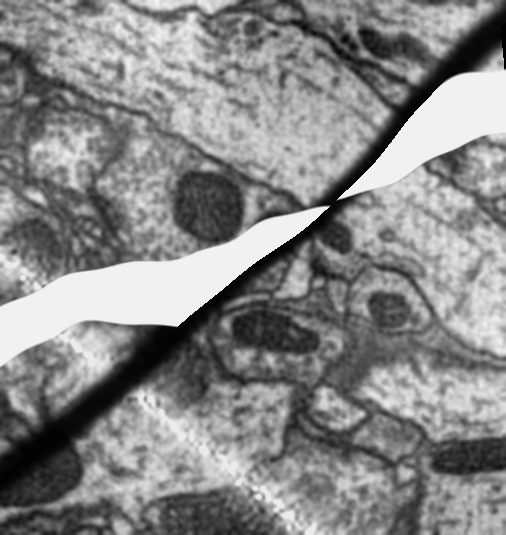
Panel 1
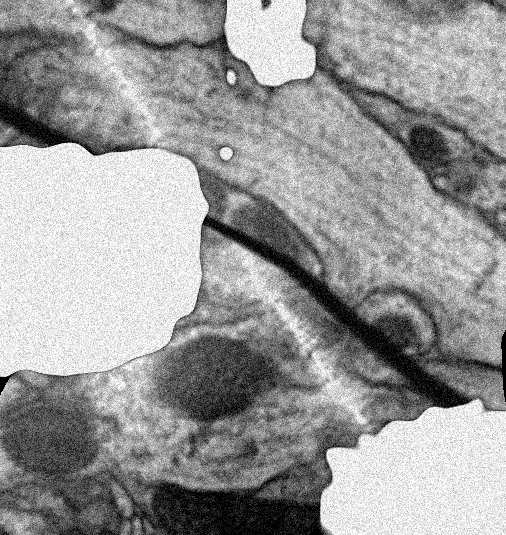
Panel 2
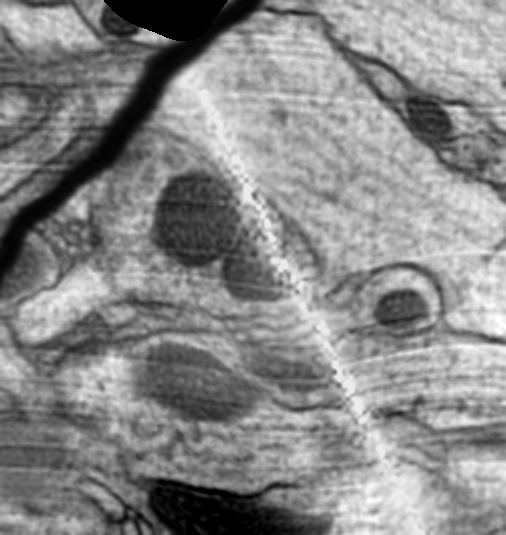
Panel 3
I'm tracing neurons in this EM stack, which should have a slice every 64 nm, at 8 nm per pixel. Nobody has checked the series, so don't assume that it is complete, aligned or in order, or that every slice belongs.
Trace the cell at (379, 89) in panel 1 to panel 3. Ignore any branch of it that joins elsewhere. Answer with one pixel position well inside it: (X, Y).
(389, 85)

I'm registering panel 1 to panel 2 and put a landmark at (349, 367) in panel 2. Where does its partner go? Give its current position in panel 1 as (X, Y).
(326, 379)

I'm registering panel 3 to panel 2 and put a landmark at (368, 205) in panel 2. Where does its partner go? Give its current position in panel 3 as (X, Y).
(363, 184)

